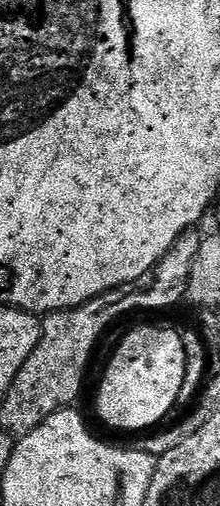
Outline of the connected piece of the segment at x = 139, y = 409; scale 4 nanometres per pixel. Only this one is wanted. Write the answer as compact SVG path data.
M153 325L133 329L105 365L105 378L97 389L97 413L102 423L113 429L137 434L152 430L175 409L184 378L185 352L178 330L156 329Z

